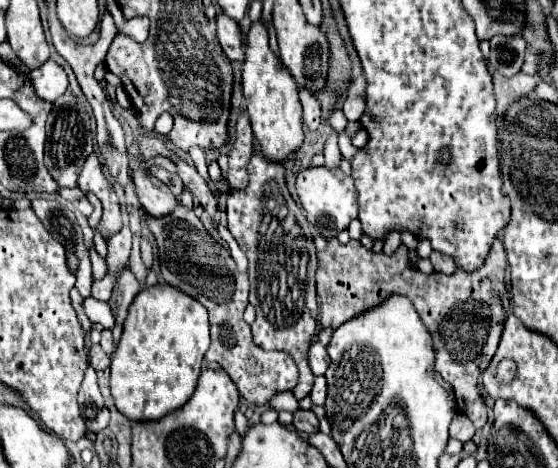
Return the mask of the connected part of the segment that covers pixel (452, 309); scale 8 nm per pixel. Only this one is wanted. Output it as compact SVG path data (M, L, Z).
M499 237L495 239L487 261L479 271L467 273L457 269L455 275L421 273L409 265L405 247L399 247L393 255L385 255L365 249L359 241L341 245L337 239L331 239L327 249L319 251L317 267L321 327L337 329L341 323L367 311L375 303L381 303L391 293L405 295L415 305L433 337L437 351L435 369L445 381L451 383L457 409L465 413L479 431L487 423L487 407L479 393L479 377L497 351L503 323L511 311L511 297L505 285L505 267L507 255Z

